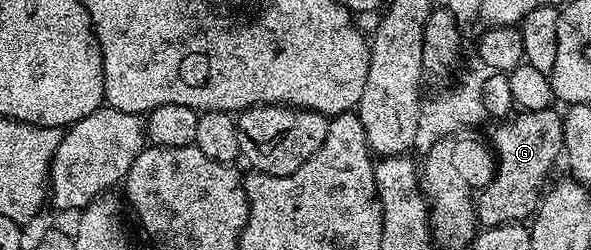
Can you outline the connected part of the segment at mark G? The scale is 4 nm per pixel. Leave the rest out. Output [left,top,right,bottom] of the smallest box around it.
[475,106,564,229]

